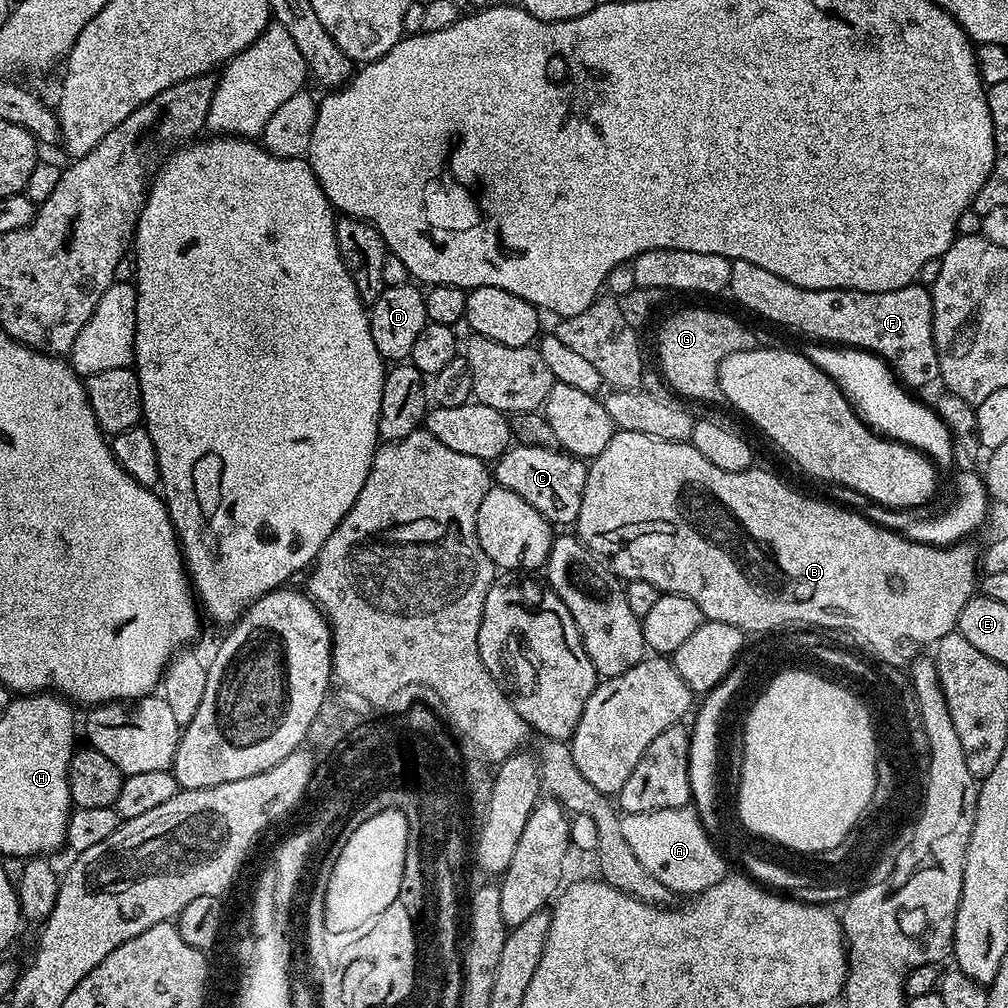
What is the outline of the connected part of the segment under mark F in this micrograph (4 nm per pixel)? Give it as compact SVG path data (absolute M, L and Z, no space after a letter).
M734 260L730 270L728 292L742 307L749 308L754 315L761 316L772 324L781 324L784 328L797 328L802 335L813 336L810 338L816 342L858 348L880 357L895 372L900 384L908 390L924 388L940 375L932 329L932 293L920 282L885 292L859 292L849 288L810 290L786 282L786 278L778 278L778 274L770 274L770 270L754 266L754 262Z

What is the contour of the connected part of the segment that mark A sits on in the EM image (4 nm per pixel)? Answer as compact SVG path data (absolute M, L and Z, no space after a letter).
M692 806L674 810L653 812L629 812L621 815L622 834L630 842L630 850L638 854L638 862L646 866L658 882L662 882L674 894L695 894L714 886L726 874L725 857L712 845L713 837L705 830L699 814Z

